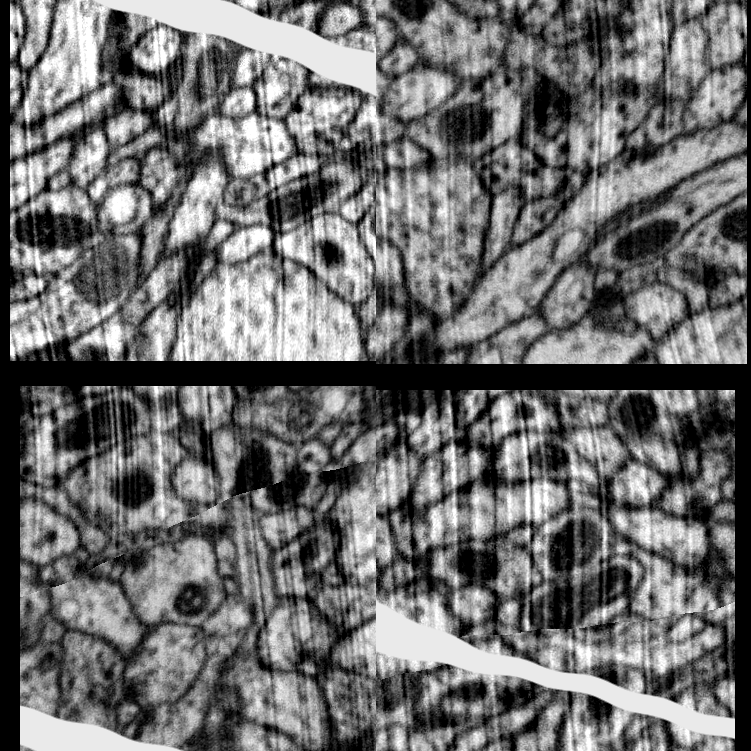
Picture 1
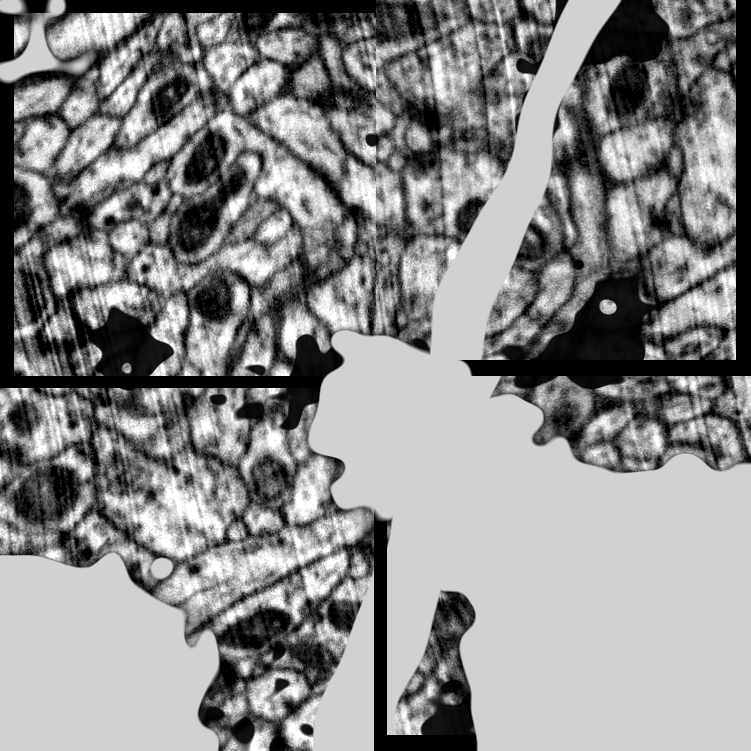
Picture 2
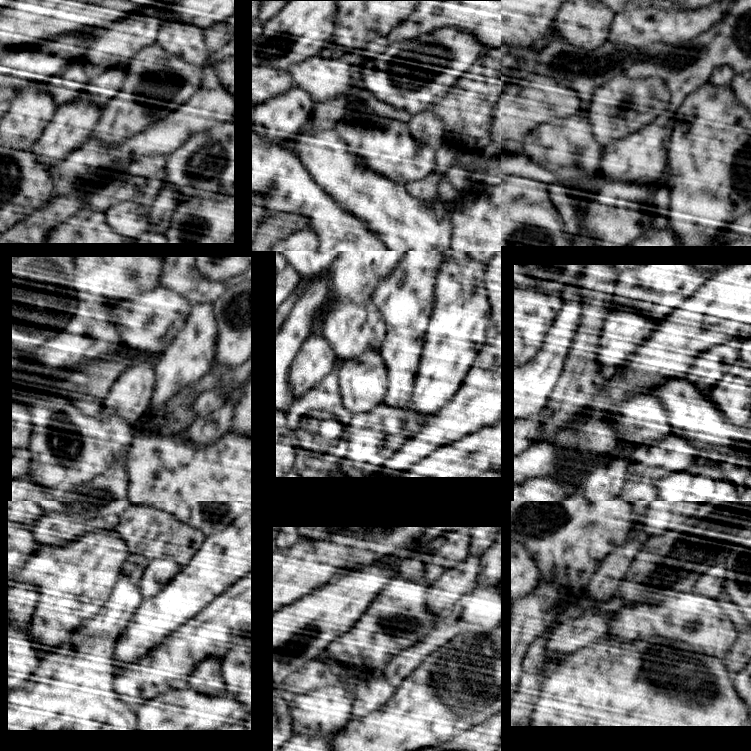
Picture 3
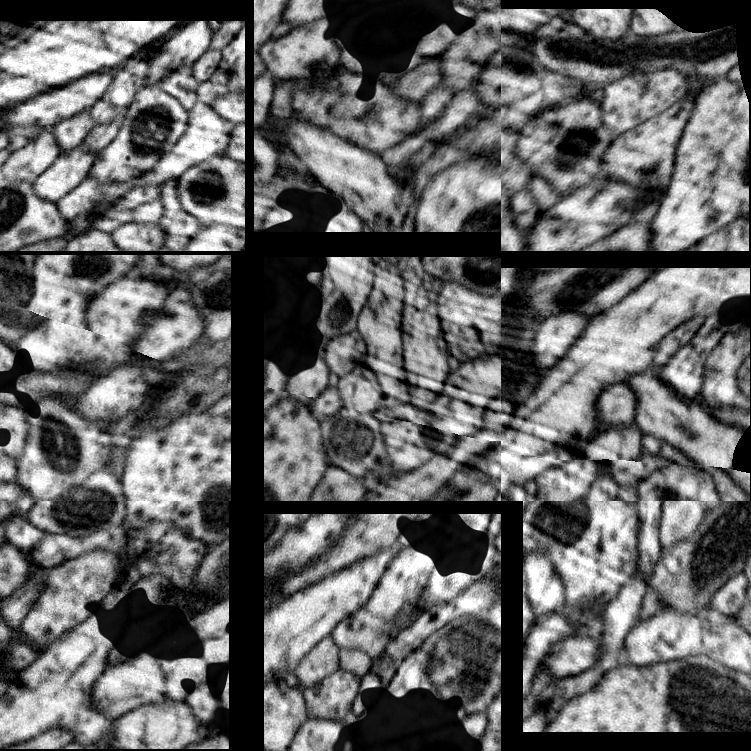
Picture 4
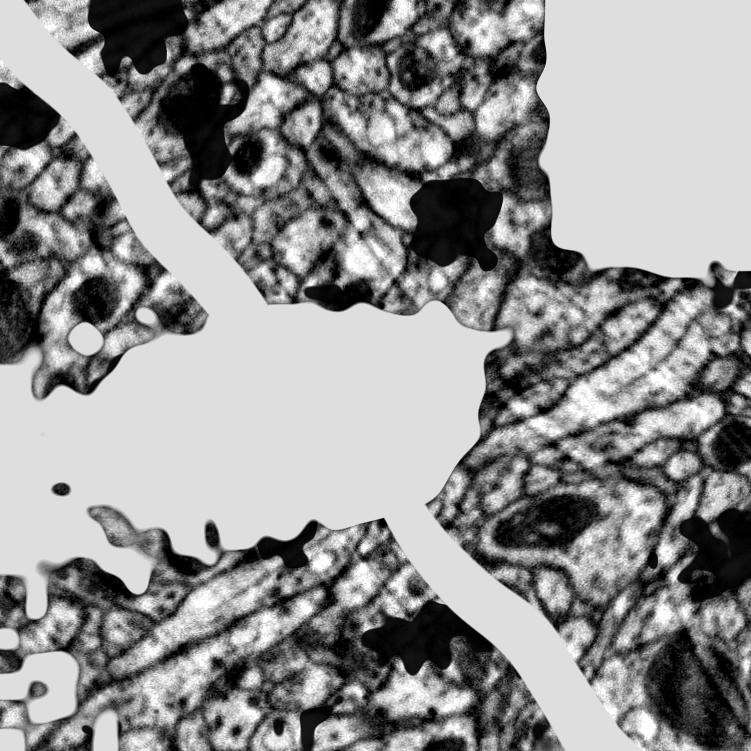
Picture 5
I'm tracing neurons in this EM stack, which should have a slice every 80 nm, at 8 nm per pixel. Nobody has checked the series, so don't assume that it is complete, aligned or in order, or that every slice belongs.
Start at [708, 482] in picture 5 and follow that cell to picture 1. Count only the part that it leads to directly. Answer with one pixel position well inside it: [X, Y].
[318, 119]

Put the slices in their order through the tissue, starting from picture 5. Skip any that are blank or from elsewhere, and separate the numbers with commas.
5, 4, 3, 2, 1

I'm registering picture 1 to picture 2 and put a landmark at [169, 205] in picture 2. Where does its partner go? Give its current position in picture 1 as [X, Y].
[527, 582]

